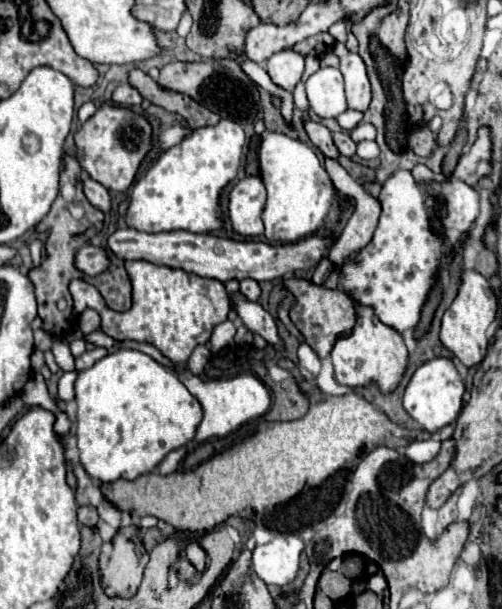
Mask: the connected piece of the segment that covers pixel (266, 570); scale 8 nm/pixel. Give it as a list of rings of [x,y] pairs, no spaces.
[[[283,536],[281,540],[275,538],[271,544],[253,550],[253,568],[265,584],[285,586],[297,578],[303,548],[303,540],[295,536]]]

